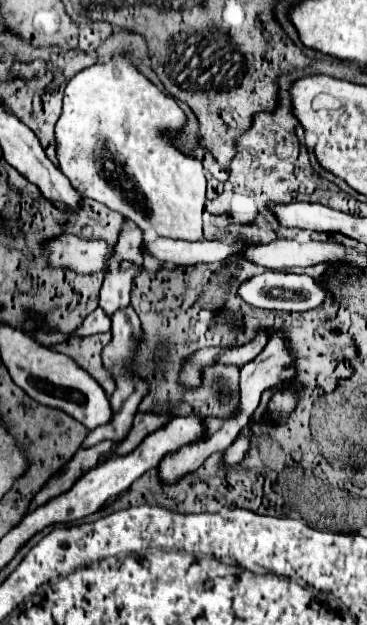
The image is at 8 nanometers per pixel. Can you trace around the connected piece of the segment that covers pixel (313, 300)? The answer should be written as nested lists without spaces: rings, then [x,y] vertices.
[[[266,270],[264,274],[252,276],[244,280],[238,286],[238,296],[256,308],[270,308],[270,310],[312,310],[322,304],[324,290],[318,286],[318,282],[306,274],[292,274],[292,272],[280,272],[280,270]]]

